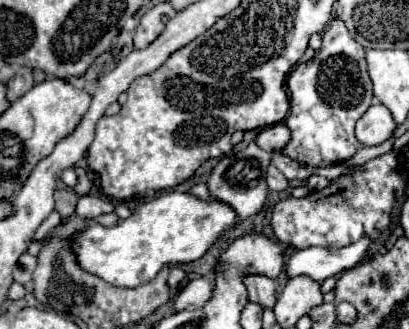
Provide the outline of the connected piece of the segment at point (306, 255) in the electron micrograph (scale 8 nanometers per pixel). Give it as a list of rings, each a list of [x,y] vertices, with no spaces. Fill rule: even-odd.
[[[364,236],[362,240],[350,244],[350,246],[342,246],[342,248],[304,248],[298,250],[286,264],[286,274],[292,276],[300,276],[306,274],[310,278],[314,278],[316,282],[324,282],[330,276],[338,276],[344,270],[354,268],[358,262],[364,260],[368,246],[370,246],[370,238]]]

